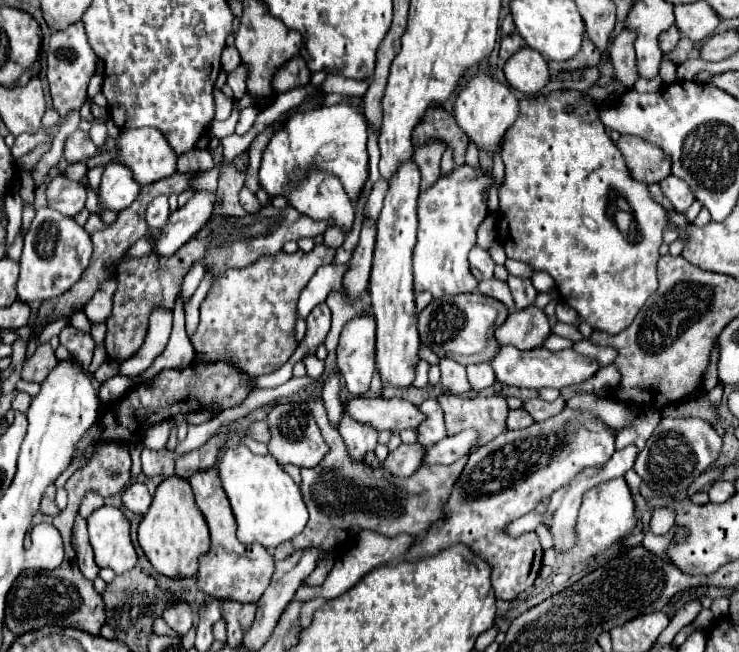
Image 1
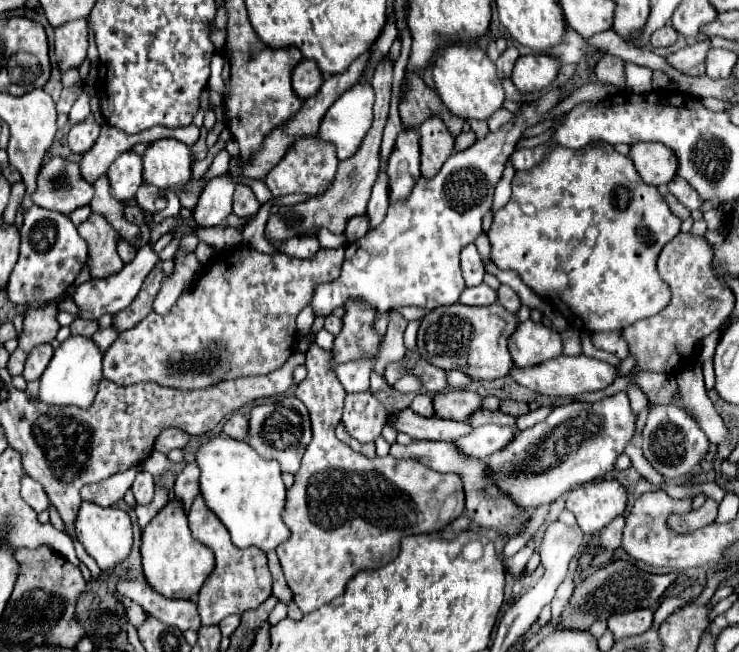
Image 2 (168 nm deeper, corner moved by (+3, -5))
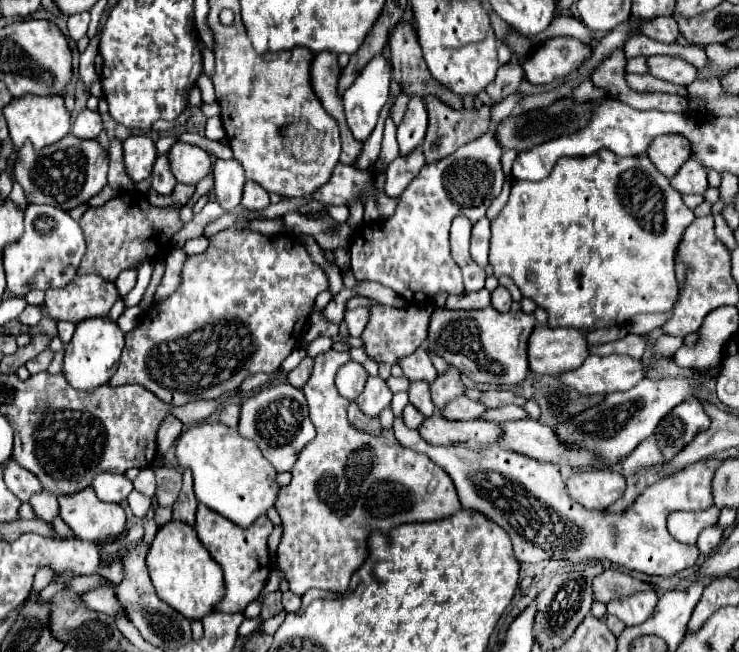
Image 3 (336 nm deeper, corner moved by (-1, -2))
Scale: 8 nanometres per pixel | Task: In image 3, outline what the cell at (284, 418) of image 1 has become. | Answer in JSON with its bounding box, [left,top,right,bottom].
[238,382,314,472]

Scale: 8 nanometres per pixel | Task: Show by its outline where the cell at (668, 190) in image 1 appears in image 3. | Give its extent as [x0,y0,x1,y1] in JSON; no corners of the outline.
[670,158,708,194]

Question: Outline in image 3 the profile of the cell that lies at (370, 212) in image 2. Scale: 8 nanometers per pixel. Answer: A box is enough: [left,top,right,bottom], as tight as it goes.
[386,146,426,198]

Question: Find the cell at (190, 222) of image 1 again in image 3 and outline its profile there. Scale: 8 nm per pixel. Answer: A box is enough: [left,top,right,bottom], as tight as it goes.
[214,160,246,212]

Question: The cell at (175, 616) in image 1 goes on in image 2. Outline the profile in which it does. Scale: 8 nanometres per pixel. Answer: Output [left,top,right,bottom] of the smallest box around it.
[118,581,200,631]

